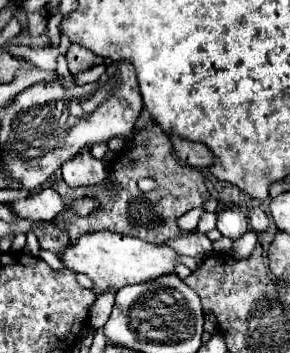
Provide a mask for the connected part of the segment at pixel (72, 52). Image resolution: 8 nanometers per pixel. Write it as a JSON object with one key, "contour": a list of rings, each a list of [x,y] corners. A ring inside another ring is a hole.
{"contour":[[[71,44],[69,52],[65,54],[67,56],[67,64],[69,64],[69,72],[71,74],[77,74],[77,72],[83,72],[87,68],[91,68],[93,64],[101,64],[103,58],[93,54],[91,50],[79,46],[79,44]]]}

